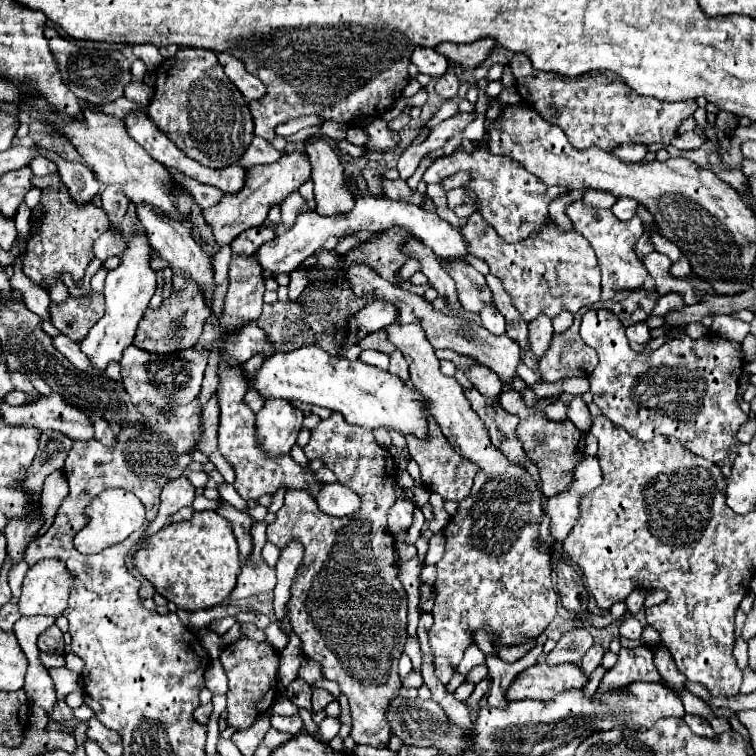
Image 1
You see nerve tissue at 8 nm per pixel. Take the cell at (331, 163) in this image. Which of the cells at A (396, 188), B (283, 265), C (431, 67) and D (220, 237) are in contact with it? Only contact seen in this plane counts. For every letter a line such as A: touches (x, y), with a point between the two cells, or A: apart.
A: apart
B: touches (337, 213)
C: apart
D: touches (309, 163)

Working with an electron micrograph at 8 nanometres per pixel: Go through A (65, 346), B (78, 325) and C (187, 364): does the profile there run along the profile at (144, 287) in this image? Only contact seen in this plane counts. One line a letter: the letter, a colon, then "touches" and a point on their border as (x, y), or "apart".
A: touches (87, 356)
B: touches (97, 320)
C: touches (123, 350)

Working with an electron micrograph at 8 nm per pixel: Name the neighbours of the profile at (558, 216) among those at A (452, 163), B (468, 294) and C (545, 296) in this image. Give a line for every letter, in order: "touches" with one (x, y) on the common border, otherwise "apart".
A: touches (554, 200)
B: apart
C: touches (559, 228)

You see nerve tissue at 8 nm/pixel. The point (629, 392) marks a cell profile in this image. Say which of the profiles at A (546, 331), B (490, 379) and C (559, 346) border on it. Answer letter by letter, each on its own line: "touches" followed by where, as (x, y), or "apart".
A: apart
B: apart
C: touches (588, 344)

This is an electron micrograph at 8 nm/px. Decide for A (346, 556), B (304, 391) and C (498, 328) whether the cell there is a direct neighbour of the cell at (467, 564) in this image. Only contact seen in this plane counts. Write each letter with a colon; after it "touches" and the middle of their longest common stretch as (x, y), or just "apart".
A: apart
B: touches (420, 394)
C: apart

